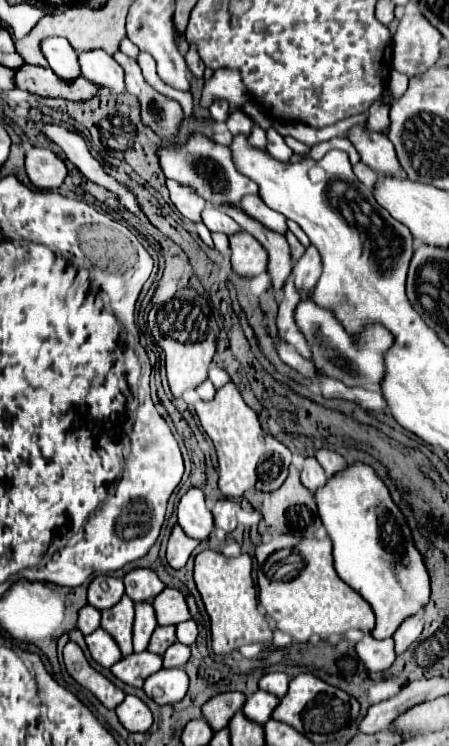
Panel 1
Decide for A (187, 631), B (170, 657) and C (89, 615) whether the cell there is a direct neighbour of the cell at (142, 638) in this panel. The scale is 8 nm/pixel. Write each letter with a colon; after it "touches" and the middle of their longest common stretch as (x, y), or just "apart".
A: apart
B: apart
C: apart

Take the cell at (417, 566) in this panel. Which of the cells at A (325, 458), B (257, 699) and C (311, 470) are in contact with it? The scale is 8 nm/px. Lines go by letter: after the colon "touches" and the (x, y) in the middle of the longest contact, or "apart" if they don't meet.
A: touches (338, 471)
B: apart
C: touches (321, 486)

